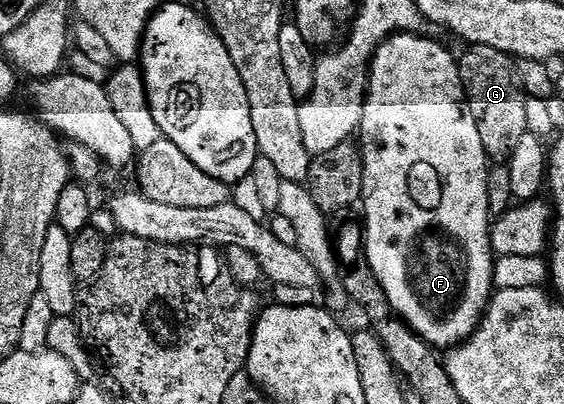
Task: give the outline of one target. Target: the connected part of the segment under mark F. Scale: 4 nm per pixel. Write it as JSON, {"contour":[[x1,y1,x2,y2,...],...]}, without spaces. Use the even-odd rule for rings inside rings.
{"contour":[[417,32,408,34,394,34,392,38,381,43,375,53,373,61,369,64,369,80,367,83,367,97,363,108,363,120,359,131,359,145,361,157,365,160,365,193,363,195,363,207,365,206,364,251,363,258,368,269,373,270,374,276,382,285,383,292,387,294,387,300,398,318,405,322,419,337,429,346,434,348,452,348,460,346,466,338,477,331,485,317,485,310,489,306,489,299,495,293,493,285,493,267,495,255,493,246,489,242,489,227,491,215,488,206,487,178,491,167,491,159,483,148,483,140,479,140,479,128,475,116,471,112,468,102,465,100,465,89,461,83,461,68,458,59,445,46,440,46,433,38,420,38],[455,220,465,220,469,226,451,224],[429,226,435,226,435,238,429,238],[437,226,441,226,443,234,437,238]]}

